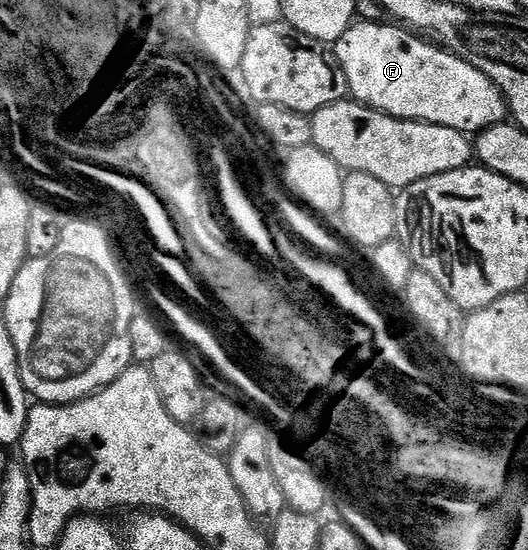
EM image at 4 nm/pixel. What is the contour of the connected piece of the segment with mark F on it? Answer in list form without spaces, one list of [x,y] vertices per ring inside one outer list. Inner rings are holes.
[[[358,21],[346,30],[344,37],[335,41],[332,50],[340,61],[340,69],[344,69],[349,94],[357,102],[365,103],[366,106],[382,111],[385,115],[391,115],[397,119],[411,119],[417,123],[444,125],[448,129],[467,133],[485,131],[487,127],[495,127],[507,118],[506,99],[501,89],[487,75],[480,73],[480,69],[468,65],[468,61],[453,55],[451,51],[433,42],[430,44],[425,41],[430,42],[402,25]]]

